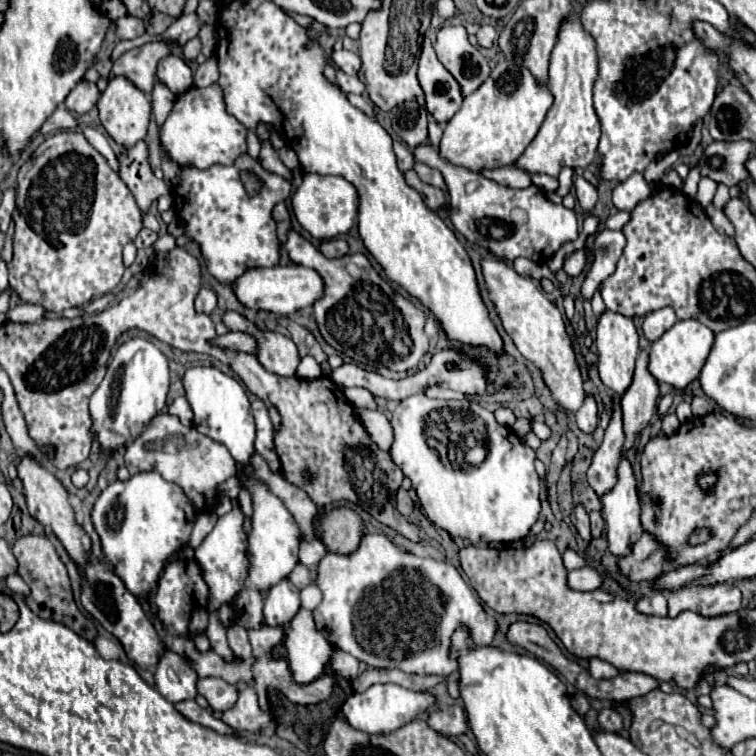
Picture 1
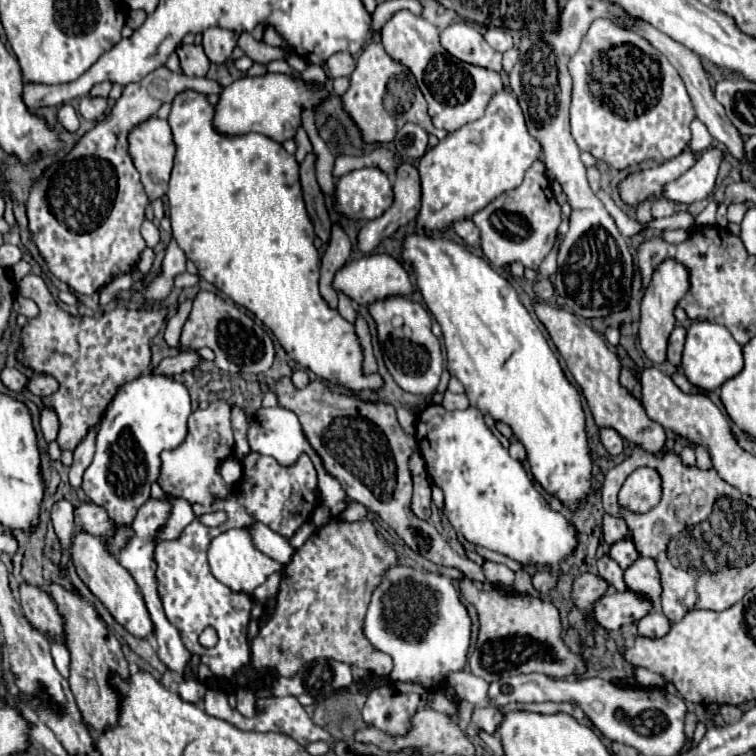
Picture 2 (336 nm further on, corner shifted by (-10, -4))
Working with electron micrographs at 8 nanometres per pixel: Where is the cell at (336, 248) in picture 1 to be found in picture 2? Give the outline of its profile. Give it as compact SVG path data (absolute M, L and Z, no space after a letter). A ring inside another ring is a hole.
M333 226L329 246L321 258L321 280L319 280L321 296L333 310L337 308L337 292L333 292L331 280L335 272L349 260L349 254L351 254L351 242L347 234L339 226Z

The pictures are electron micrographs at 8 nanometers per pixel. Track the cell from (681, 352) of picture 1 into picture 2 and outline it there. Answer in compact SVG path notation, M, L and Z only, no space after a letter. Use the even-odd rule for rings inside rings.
M693 322L689 326L681 370L693 386L707 392L717 390L725 380L739 374L741 368L743 368L741 346L733 340L731 332L725 326L715 324L715 322Z

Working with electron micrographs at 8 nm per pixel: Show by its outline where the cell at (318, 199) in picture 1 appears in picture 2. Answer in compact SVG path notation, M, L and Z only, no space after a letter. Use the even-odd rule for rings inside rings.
M377 168L353 170L335 184L335 210L349 220L378 218L393 202L393 190Z

